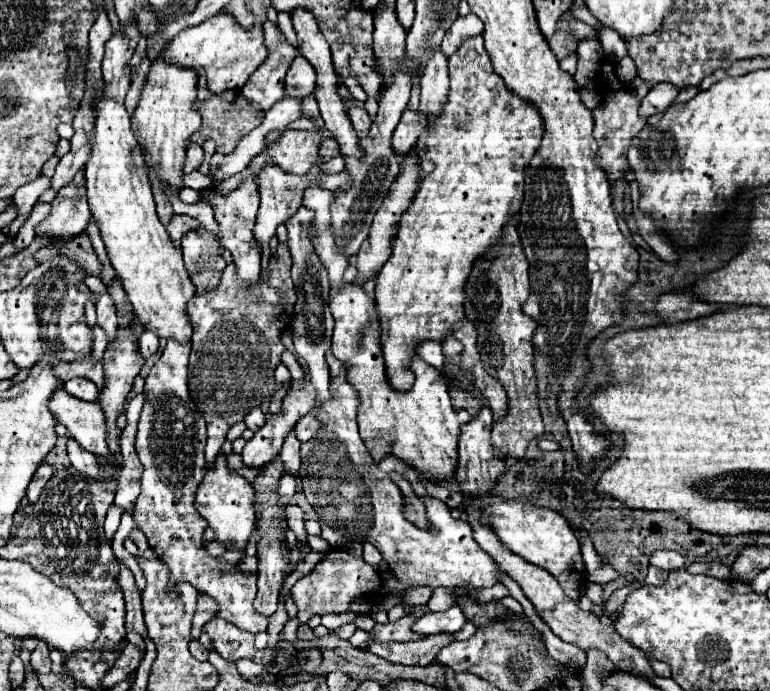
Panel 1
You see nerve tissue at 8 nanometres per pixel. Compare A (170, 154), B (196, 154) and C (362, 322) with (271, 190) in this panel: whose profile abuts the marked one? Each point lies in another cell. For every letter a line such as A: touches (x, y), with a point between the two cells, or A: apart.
A: apart
B: apart
C: touches (317, 186)

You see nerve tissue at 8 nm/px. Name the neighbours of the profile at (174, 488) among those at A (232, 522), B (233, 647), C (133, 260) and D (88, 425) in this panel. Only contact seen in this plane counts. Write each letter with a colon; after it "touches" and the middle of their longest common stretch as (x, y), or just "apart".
A: touches (194, 500)
B: touches (235, 625)
C: touches (178, 341)
D: apart

